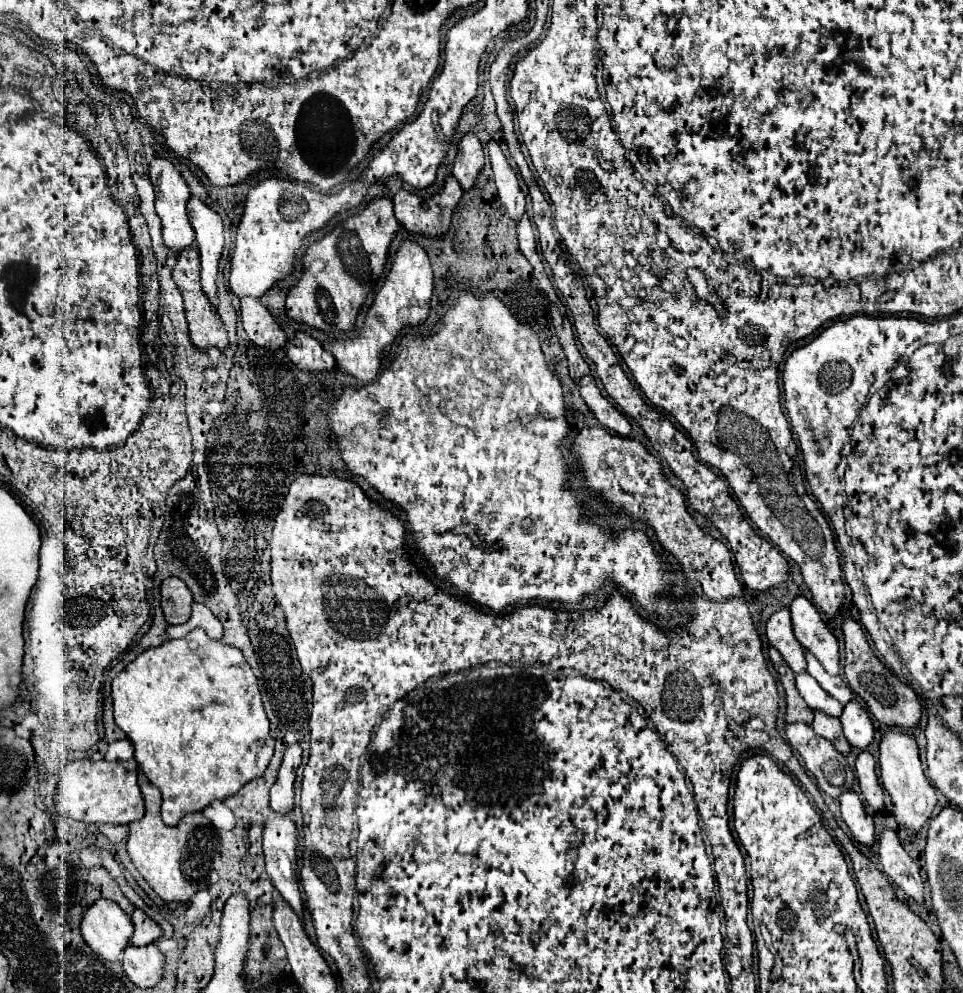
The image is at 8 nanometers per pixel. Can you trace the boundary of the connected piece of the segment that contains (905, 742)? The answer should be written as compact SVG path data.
M896 728L888 730L882 736L882 742L880 742L880 776L882 776L884 790L892 798L892 804L894 804L892 814L894 814L898 826L908 832L910 840L914 840L916 832L932 816L932 812L938 804L938 798L936 798L936 790L932 788L932 784L924 776L920 756L918 756L918 746L916 746L916 740L912 736L904 734Z

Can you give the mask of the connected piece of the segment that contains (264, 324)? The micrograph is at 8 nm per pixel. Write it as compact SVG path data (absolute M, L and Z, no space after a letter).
M240 298L240 318L248 338L266 350L280 350L286 344L284 330L276 324L272 314L260 304L258 298Z

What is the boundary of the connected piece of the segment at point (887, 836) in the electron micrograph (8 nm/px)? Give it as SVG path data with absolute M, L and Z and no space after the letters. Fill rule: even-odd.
M884 828L880 834L878 848L880 848L882 872L898 888L902 888L906 896L910 896L918 904L924 904L924 882L920 876L920 868L902 848L896 832L892 832L890 828Z

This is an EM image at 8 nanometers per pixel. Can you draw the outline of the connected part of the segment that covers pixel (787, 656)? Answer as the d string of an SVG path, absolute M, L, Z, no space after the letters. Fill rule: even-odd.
M780 610L770 616L766 624L766 636L770 646L774 646L782 658L788 662L794 674L806 672L806 660L804 660L804 648L800 648L798 640L792 634L792 624L790 624L790 612Z

